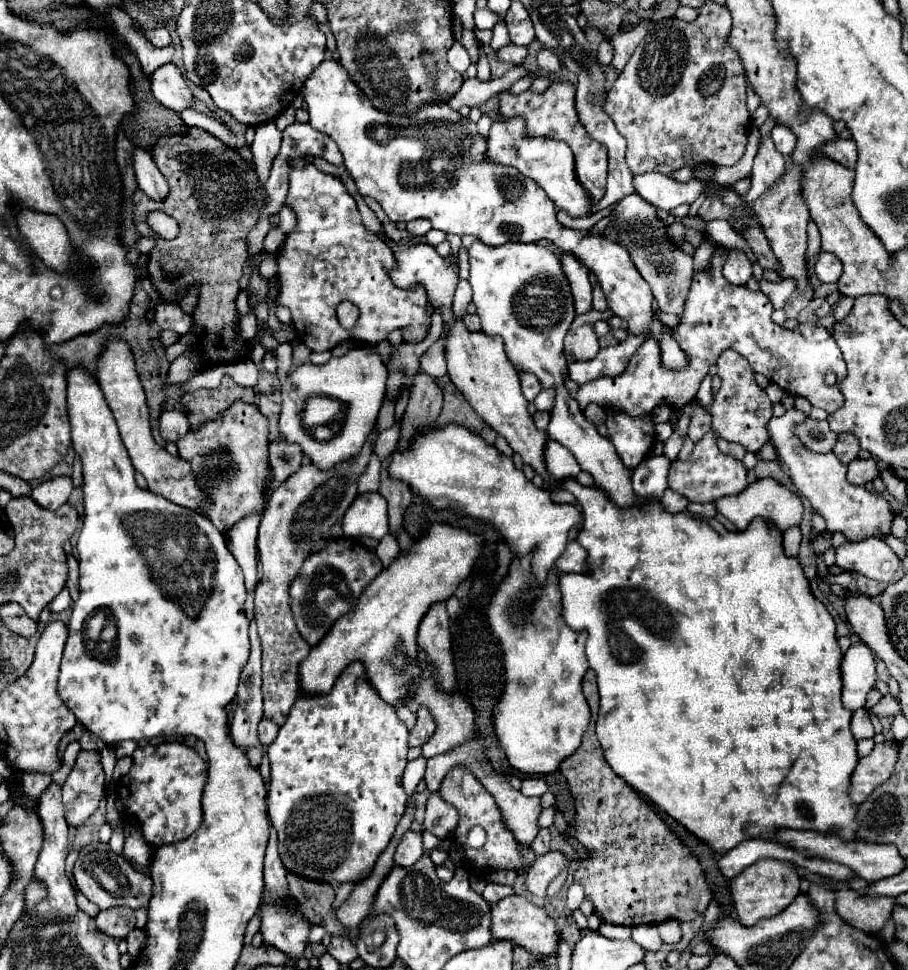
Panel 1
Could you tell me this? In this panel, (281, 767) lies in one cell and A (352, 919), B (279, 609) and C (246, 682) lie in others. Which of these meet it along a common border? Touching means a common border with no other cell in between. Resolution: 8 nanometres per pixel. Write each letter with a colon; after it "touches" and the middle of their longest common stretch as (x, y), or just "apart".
A: touches (387, 844)
B: touches (290, 709)
C: touches (269, 768)

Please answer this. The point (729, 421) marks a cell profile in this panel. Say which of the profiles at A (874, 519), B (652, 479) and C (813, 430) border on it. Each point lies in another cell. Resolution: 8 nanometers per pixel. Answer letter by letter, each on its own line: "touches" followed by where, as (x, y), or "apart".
A: touches (766, 428)
B: apart
C: apart

